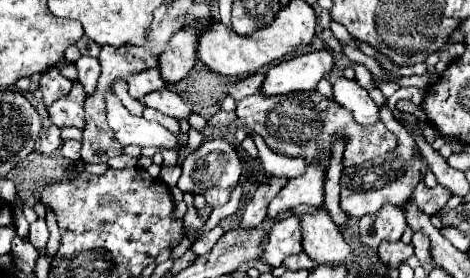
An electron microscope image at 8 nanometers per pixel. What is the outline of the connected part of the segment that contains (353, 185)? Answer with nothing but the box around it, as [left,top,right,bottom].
[341,101,427,217]

